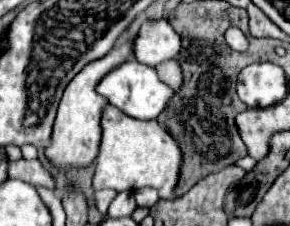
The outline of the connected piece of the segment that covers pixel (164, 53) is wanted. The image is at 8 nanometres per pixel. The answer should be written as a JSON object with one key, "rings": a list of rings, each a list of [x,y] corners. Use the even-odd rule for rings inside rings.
{"rings":[[[163,17],[147,19],[133,39],[133,57],[139,63],[155,67],[165,59],[175,59],[179,47],[179,35]]]}

